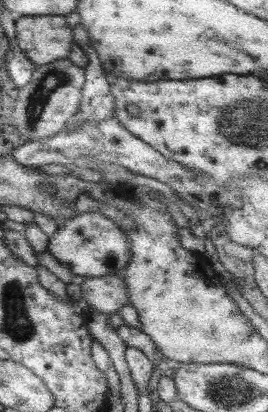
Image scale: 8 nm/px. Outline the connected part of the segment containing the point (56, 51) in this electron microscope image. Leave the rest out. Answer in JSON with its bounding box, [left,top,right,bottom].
[16,16,75,66]

